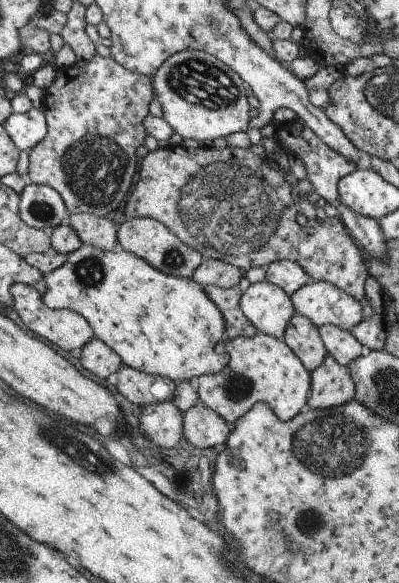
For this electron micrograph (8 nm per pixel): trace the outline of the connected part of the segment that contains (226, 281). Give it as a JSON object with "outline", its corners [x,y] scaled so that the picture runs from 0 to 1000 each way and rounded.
{"outline":[[[511,441],[486,463],[481,477],[509,492],[539,489],[554,494],[579,494],[596,491],[609,472],[604,461],[586,453]]]}

